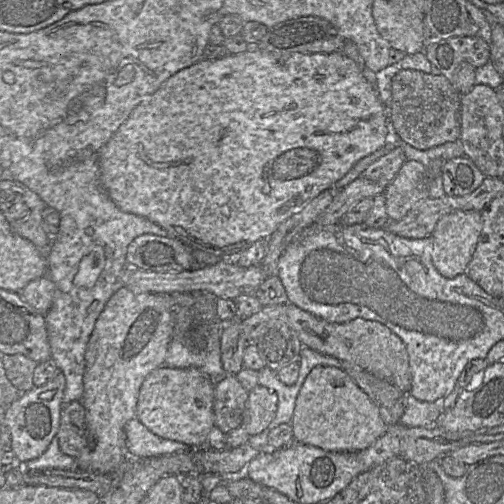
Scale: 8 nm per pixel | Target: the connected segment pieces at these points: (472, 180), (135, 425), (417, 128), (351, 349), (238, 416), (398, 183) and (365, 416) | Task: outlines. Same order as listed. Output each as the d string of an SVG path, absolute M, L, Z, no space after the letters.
M466 156L452 158L444 162L440 176L444 195L464 196L474 191L485 176Z
M136 417L125 427L127 453L130 457L147 459L180 451L193 450L178 441L161 438L152 433Z
M400 70L392 79L390 131L417 150L428 150L456 142L460 136L460 98L461 95L441 74Z
M287 302L286 304L262 307L258 313L249 318L240 320L242 333L248 341L248 344L255 341L266 330L266 328L274 324L275 321L285 321L289 327L295 331L303 347L308 347L317 352L333 356L341 361L351 362L365 371L389 381L403 392L407 394L409 393L412 386L412 375L406 346L396 334L383 324L362 318L356 318L346 323L331 323L313 316L312 314L309 314L297 306Z
M227 375L214 381L214 424L226 434L242 425L248 392L235 375Z
M405 161L393 180L384 188L389 221L402 219L419 200L428 197L426 168L420 162Z
M317 366L308 374L296 398L290 425L293 442L330 452L364 450L388 427L367 394L344 370L334 366Z

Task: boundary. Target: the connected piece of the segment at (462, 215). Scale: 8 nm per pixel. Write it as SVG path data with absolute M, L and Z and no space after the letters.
M457 210L442 216L438 220L430 236L432 240L431 260L441 276L451 279L466 272L481 229L480 211Z

